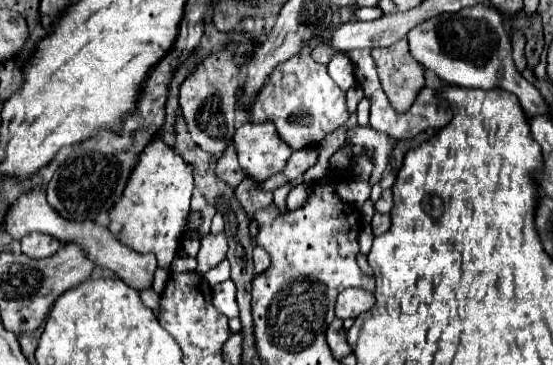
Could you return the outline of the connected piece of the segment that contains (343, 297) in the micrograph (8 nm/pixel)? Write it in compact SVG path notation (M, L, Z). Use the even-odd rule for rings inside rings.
M347 289L337 297L335 305L335 315L339 319L349 319L349 317L359 317L361 313L373 309L375 297L371 291L365 289Z

